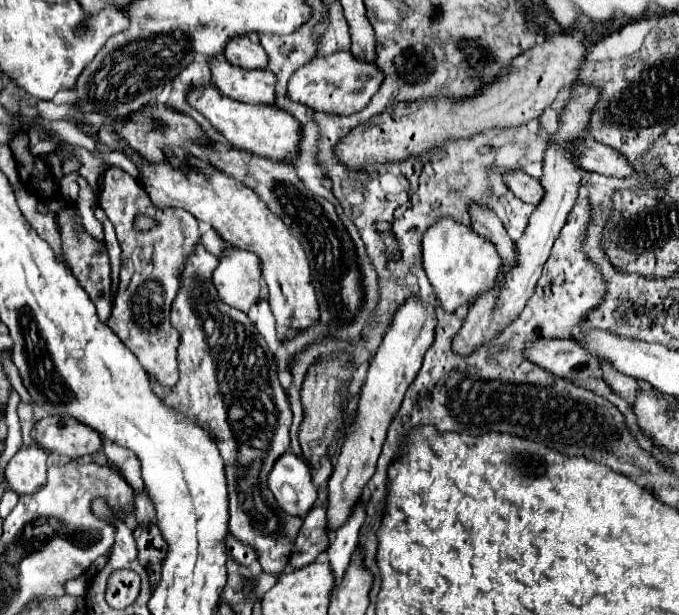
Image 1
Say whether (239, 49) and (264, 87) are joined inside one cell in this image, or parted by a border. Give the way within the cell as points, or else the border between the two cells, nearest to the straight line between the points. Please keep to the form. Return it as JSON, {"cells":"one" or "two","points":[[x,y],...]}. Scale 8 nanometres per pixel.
{"cells":"two","points":[[227,61],[230,62],[230,64],[236,65],[237,67],[240,66],[240,68],[245,69],[267,67]]}

